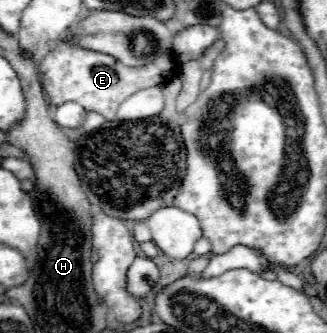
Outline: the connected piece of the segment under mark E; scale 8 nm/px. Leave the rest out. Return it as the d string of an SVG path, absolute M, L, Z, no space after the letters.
M70 38L58 42L58 46L38 64L42 74L42 88L52 106L60 106L64 102L78 102L88 112L98 112L106 120L116 118L118 106L130 98L134 92L162 84L178 74L178 60L170 54L152 60L146 66L124 66L108 54L94 52L72 44Z

